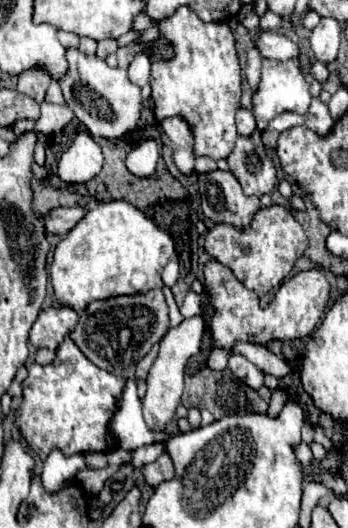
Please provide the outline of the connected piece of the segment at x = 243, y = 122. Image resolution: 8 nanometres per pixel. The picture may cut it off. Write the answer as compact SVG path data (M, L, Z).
M239 108L239 112L237 112L237 134L239 136L251 136L255 130L257 130L257 124L255 124L253 114L245 108Z

